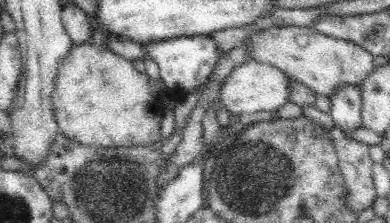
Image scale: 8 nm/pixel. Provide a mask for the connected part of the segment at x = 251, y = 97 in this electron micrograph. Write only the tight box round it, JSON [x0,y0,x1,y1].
[217,60,292,119]

